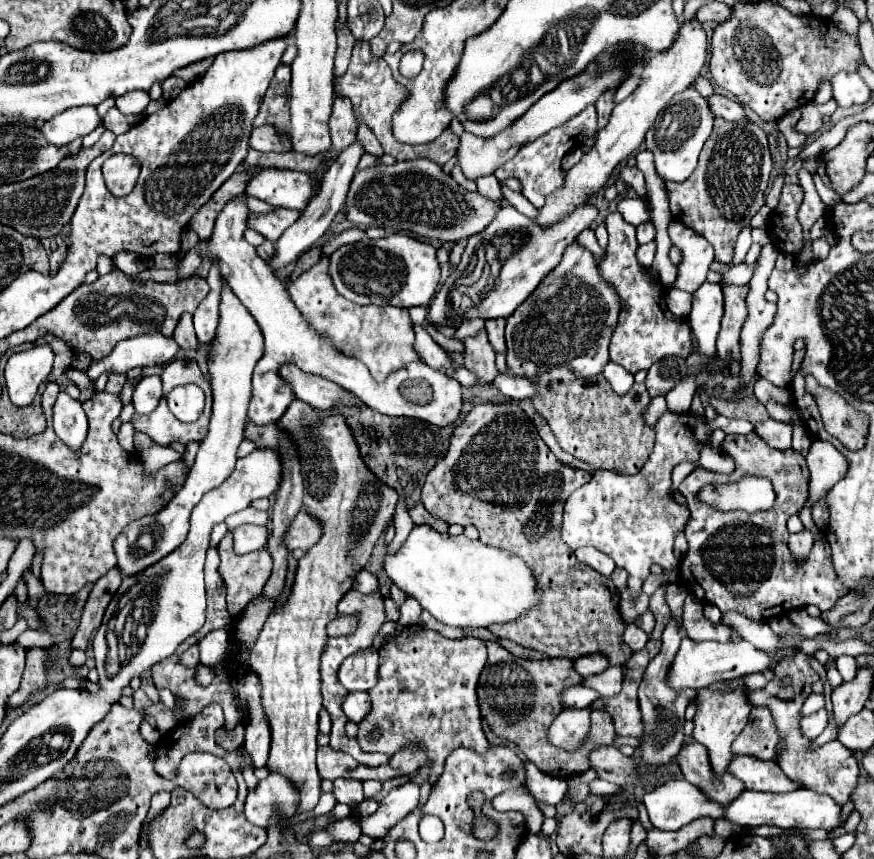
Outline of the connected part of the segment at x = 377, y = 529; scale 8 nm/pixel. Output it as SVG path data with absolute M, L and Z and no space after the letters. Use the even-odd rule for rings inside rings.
M293 400L277 424L289 432L299 448L305 478L303 506L323 522L323 538L299 560L287 604L279 604L269 614L257 642L249 652L241 652L239 660L257 672L263 686L261 700L273 736L267 766L297 784L301 794L297 812L307 812L317 806L321 796L315 754L317 716L321 710L319 664L329 640L327 624L337 616L341 596L351 588L355 574L367 564L375 542L393 520L399 496L385 488L363 464L343 416L329 416L321 422L313 408Z

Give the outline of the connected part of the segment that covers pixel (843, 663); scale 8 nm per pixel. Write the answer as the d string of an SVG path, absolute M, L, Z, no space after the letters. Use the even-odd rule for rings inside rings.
M839 656L837 658L837 670L841 672L843 680L853 680L855 672L857 672L857 664L853 656Z

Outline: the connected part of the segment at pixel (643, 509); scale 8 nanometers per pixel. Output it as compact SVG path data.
M665 410L655 424L655 450L637 474L627 476L613 470L595 470L593 478L585 486L577 488L565 502L561 528L563 542L571 550L593 546L611 556L619 568L625 568L629 574L633 602L641 594L641 586L649 576L651 564L659 564L663 570L673 570L673 542L675 536L685 530L689 520L689 508L673 498L671 472L685 460L697 462L703 446L709 444L709 438L717 428L727 435L747 435L754 430L753 424L747 420L731 420L725 416L707 420L691 416L691 412L675 414Z

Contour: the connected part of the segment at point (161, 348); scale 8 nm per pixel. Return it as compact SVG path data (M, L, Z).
M149 332L139 334L133 338L127 338L119 342L111 356L107 356L101 362L93 362L87 368L87 376L91 380L97 380L103 372L129 372L133 368L153 366L153 364L169 364L179 352L179 344L173 338L163 336L161 332Z

